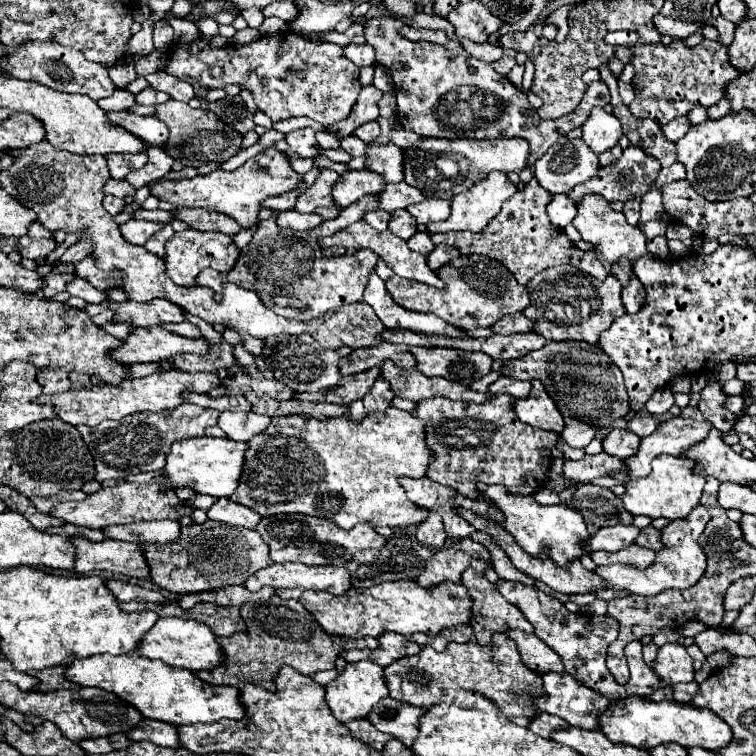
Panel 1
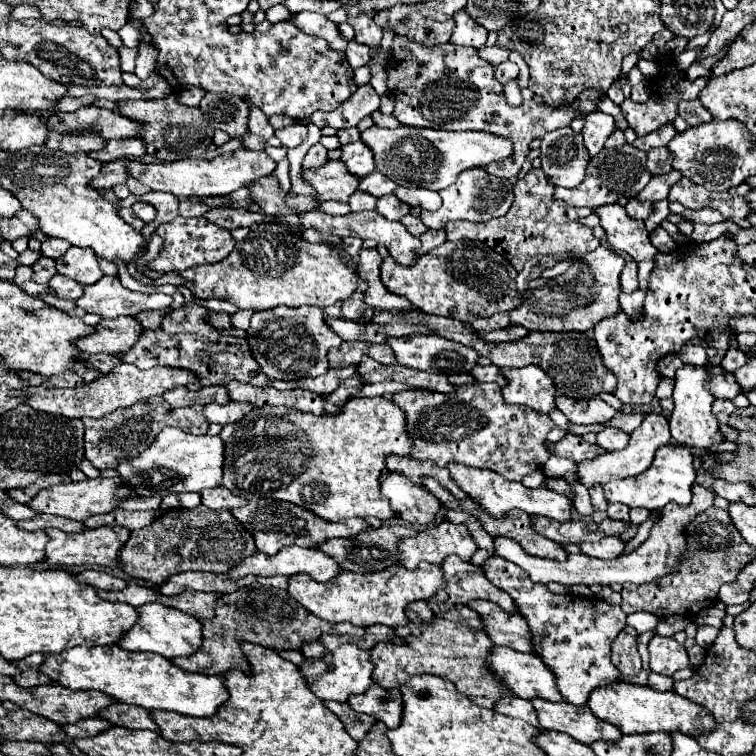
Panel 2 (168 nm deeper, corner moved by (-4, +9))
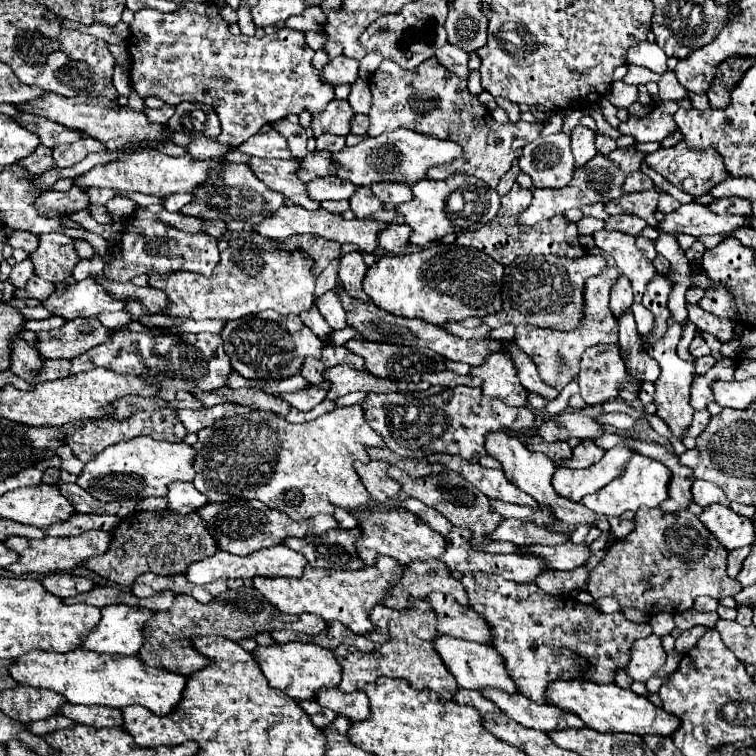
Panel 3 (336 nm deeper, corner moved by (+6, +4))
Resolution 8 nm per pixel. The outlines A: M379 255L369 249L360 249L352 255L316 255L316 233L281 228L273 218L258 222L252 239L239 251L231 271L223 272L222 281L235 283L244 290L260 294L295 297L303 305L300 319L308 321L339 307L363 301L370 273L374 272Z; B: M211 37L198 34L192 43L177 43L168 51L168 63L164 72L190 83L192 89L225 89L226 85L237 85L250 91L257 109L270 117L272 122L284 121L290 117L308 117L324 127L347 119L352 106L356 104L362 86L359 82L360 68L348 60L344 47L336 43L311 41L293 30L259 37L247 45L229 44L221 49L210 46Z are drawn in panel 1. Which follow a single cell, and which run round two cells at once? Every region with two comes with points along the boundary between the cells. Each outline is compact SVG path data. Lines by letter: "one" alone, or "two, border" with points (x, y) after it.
A: one
B: one

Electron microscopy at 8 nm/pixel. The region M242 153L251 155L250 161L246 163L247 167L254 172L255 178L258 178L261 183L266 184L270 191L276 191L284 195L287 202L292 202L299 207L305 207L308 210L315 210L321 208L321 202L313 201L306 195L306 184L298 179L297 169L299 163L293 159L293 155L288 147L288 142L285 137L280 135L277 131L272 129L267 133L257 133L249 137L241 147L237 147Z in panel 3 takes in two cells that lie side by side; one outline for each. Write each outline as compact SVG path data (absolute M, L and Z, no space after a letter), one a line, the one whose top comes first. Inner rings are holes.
M272 129L267 133L257 133L249 137L241 147L237 147L242 153L262 159L292 159L293 155L288 147L285 137Z
M251 156L246 163L254 172L255 178L266 184L270 191L284 195L287 202L292 202L308 210L321 208L321 202L313 201L306 195L306 184L298 179L299 163L292 159L262 159Z

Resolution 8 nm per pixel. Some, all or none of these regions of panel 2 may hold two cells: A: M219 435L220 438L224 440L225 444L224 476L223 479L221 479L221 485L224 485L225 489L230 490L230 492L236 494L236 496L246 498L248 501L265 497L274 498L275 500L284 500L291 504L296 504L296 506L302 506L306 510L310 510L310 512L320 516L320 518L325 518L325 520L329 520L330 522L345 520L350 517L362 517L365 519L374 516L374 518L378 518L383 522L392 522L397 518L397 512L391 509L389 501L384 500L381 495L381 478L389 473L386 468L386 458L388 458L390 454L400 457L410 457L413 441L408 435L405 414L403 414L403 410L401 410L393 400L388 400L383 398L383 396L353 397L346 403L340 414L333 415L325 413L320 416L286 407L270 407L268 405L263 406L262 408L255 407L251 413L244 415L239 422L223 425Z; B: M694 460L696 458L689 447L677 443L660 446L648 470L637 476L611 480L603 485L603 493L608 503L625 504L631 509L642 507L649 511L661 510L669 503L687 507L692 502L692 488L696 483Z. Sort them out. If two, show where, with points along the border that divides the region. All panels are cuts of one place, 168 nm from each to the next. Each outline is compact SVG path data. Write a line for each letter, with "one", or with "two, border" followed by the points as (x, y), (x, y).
A: one
B: one

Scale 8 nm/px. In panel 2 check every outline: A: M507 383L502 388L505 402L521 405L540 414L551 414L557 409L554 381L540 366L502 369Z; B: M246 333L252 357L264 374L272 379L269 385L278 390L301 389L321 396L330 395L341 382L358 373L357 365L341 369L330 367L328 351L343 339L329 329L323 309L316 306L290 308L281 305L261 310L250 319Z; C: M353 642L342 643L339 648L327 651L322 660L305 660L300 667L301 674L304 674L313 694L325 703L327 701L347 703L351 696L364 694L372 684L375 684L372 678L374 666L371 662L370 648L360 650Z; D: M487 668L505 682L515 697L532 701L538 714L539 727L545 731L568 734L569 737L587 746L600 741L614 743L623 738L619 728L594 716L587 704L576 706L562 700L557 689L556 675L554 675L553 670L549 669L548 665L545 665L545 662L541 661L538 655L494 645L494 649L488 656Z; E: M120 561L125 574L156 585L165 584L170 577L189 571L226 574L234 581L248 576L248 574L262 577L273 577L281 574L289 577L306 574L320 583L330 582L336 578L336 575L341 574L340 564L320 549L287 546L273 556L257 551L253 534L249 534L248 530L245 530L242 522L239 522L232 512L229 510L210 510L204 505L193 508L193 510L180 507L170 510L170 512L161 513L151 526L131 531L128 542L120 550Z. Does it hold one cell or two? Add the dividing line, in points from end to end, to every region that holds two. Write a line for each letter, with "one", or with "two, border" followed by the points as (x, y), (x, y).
A: one
B: two, border (331, 367), (325, 373), (315, 377), (309, 376), (291, 380), (272, 379)
C: one
D: two, border (531, 700), (535, 697), (541, 697), (549, 701), (562, 700)
E: two, border (257, 551), (236, 564), (227, 575)

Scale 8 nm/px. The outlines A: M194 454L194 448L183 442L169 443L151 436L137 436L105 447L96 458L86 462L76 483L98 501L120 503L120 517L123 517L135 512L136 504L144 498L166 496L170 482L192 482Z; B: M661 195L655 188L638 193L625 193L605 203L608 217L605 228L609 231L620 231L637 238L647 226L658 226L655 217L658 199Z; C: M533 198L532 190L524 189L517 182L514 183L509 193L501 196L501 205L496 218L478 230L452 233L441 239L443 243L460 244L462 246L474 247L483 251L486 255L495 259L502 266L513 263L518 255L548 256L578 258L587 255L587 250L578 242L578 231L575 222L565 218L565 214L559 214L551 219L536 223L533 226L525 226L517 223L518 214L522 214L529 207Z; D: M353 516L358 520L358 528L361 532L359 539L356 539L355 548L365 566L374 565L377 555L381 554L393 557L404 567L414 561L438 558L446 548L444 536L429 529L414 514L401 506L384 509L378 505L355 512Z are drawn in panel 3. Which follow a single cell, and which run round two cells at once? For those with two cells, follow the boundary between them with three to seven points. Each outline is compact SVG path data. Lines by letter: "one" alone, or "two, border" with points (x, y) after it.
A: one
B: two, border (611, 216), (613, 214), (629, 213), (638, 216), (648, 225)
C: one
D: one

